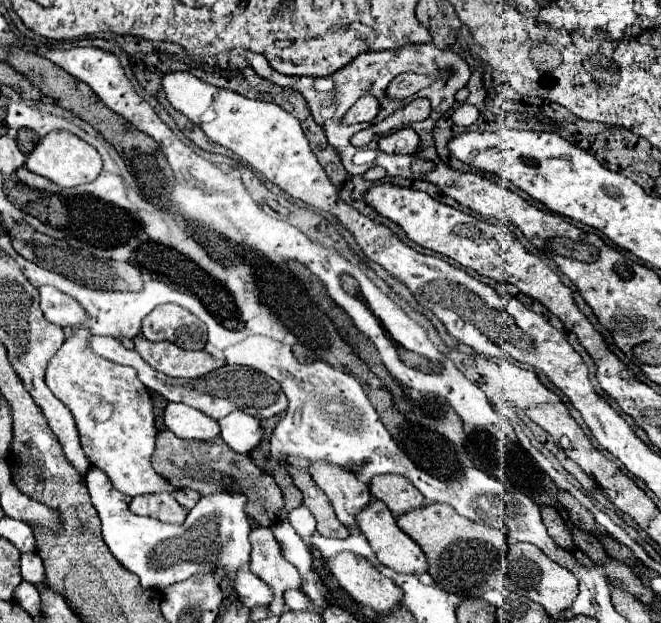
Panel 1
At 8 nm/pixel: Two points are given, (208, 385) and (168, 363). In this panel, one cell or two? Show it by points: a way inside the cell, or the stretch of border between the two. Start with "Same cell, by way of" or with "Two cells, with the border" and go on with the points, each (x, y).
Two cells, with the border (134, 349), (151, 368), (173, 378), (200, 378), (226, 366)

